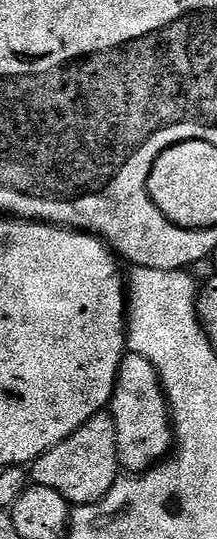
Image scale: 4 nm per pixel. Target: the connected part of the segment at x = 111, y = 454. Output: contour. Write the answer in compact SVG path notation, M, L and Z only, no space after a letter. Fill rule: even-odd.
M111 413L96 414L78 432L74 432L62 444L50 448L30 466L30 478L42 488L54 488L73 507L89 506L101 502L114 488L117 478L121 477L118 460L118 440L116 425Z

